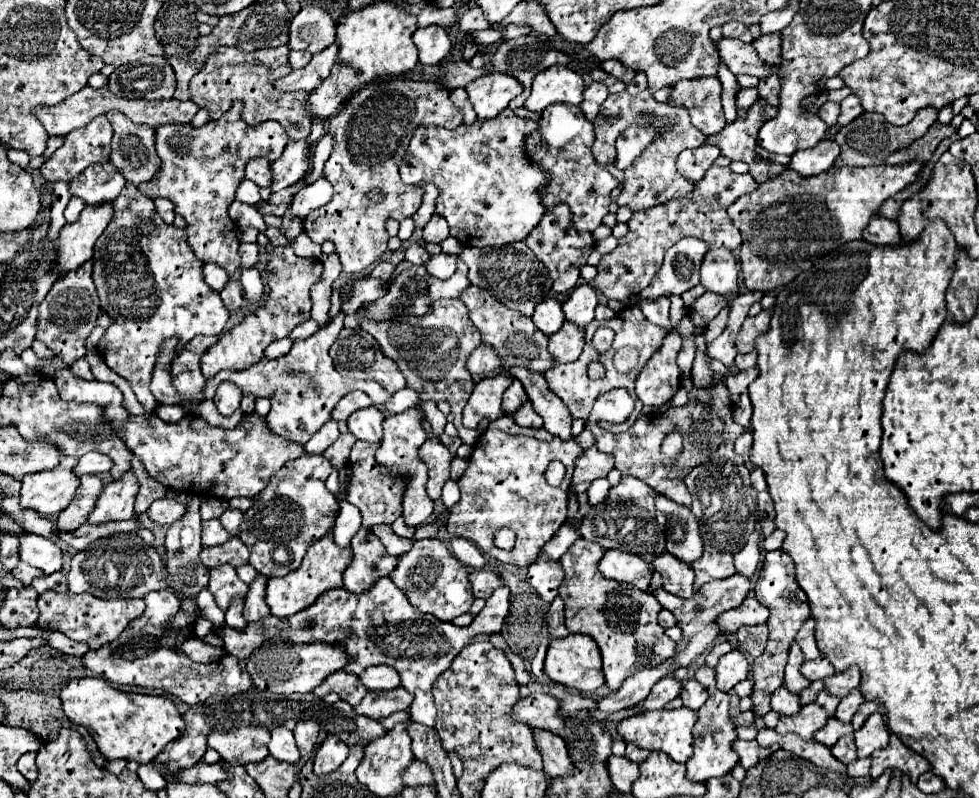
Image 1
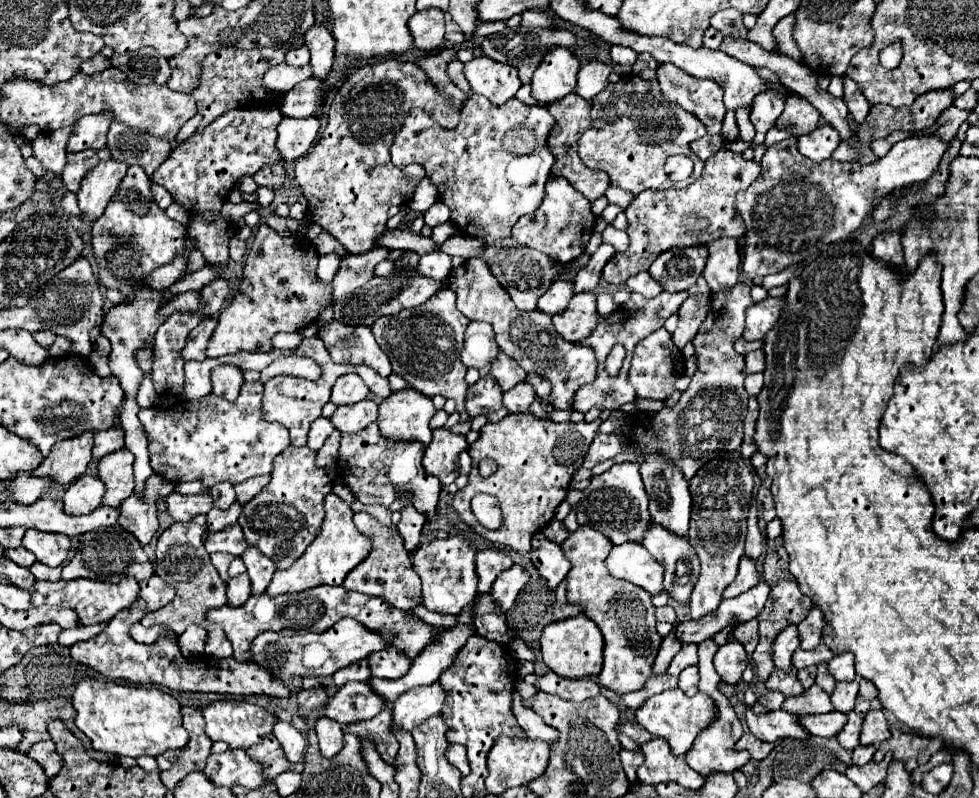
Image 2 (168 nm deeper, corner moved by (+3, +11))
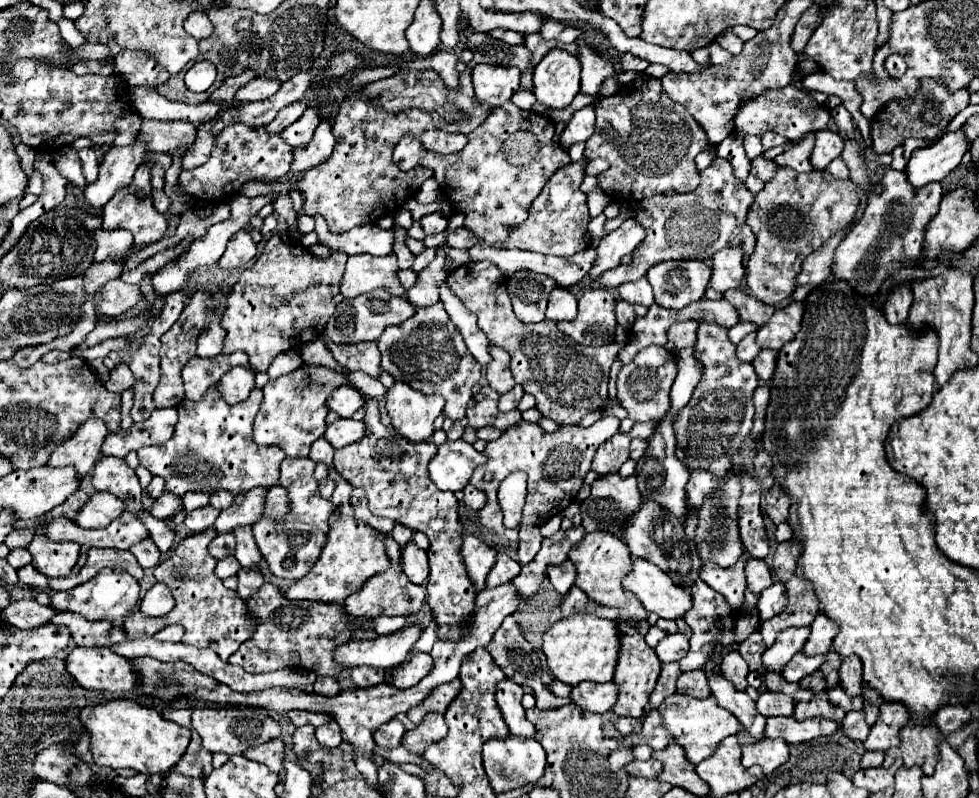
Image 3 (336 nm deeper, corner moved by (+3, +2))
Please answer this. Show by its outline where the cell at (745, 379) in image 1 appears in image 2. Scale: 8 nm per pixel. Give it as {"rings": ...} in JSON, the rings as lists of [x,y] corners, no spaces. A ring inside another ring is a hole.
{"rings":[[[763,350],[747,352],[745,354],[745,374],[763,372],[763,370],[765,370],[765,352]]]}

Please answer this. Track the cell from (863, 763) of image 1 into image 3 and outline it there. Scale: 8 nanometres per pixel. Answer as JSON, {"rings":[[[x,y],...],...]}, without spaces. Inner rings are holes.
{"rings":[[[865,751],[865,755],[861,757],[861,769],[879,767],[881,763],[883,763],[883,751]]]}

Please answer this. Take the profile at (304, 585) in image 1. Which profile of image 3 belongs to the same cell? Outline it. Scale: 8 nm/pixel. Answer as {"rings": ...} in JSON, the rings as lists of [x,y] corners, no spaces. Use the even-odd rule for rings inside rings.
{"rings":[[[341,505],[329,517],[329,535],[321,551],[321,557],[315,561],[313,569],[305,577],[295,581],[285,591],[285,597],[309,599],[309,601],[329,601],[329,603],[343,605],[343,601],[351,593],[355,593],[369,577],[385,571],[387,567],[389,567],[389,559],[385,555],[381,533],[371,529],[363,521],[357,521],[353,517],[351,505]]]}

